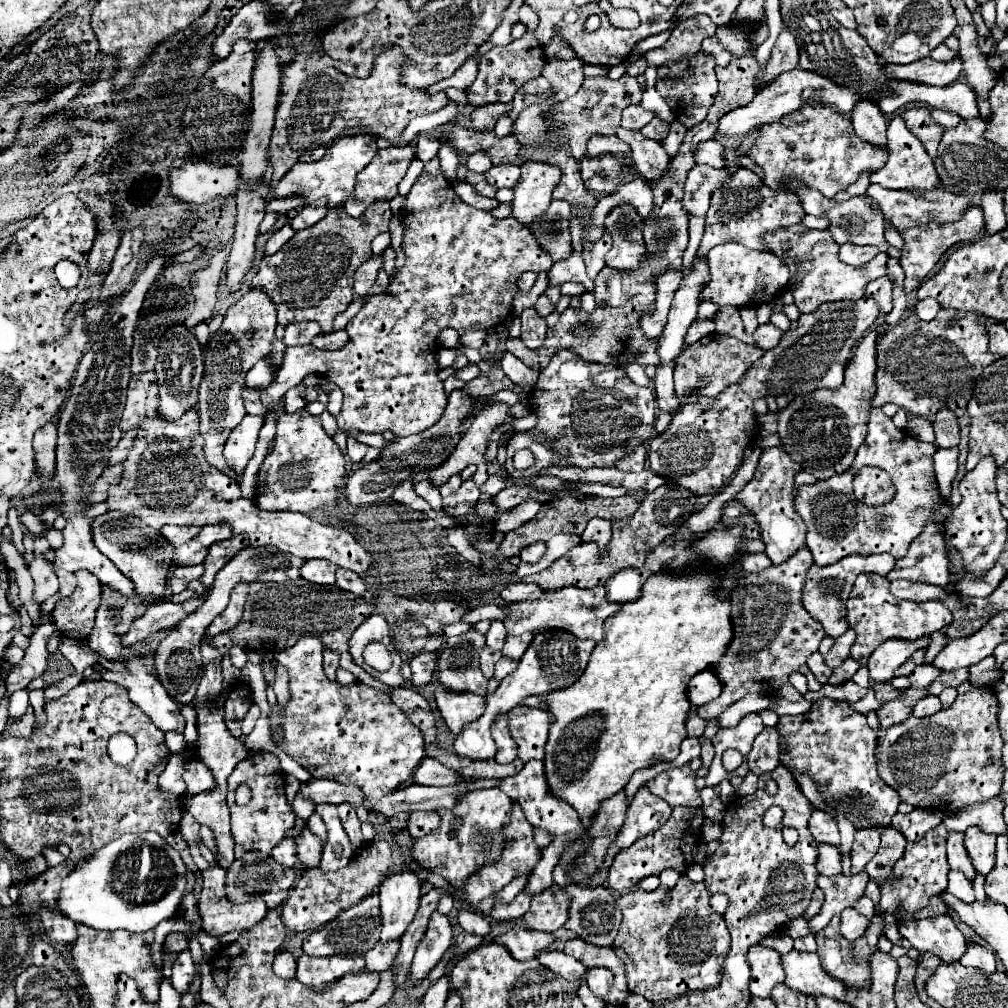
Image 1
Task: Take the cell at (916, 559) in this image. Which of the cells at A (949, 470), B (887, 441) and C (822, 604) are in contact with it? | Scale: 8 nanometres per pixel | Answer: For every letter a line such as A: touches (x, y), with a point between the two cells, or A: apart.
A: apart
B: touches (920, 534)
C: touches (892, 568)

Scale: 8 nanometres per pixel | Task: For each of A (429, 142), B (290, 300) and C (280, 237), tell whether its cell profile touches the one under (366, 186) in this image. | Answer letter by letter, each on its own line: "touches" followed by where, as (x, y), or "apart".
A: touches (415, 150)
B: touches (364, 209)
C: apart

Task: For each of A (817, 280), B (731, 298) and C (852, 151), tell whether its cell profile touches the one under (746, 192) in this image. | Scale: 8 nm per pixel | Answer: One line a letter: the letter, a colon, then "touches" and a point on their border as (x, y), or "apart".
A: touches (774, 229)
B: touches (736, 242)
C: touches (773, 188)

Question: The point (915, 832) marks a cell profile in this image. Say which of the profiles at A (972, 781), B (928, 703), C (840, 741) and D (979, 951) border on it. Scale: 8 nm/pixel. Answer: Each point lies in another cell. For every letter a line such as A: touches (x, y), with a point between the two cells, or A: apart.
A: touches (930, 808)
B: apart
C: touches (887, 821)
D: apart

